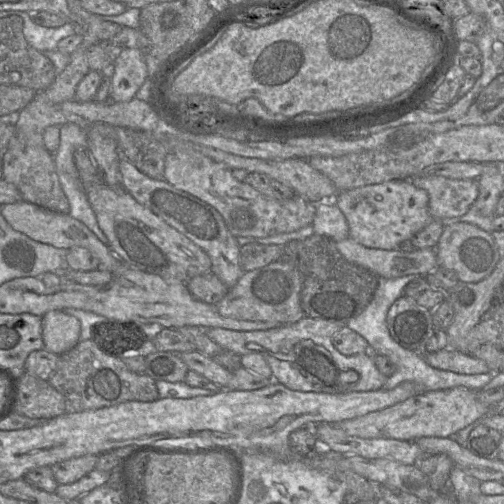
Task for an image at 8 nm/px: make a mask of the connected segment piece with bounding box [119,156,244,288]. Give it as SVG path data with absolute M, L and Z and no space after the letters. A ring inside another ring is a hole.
M128 159L119 161L121 186L133 198L163 219L168 225L185 235L203 249L211 259L211 271L228 287L232 288L244 273L239 259L240 246L229 231L221 214L210 204L182 191L166 180L151 178L139 171Z

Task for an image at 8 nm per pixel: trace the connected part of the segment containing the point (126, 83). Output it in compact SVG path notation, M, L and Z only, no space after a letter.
M123 47L111 66L110 97L115 102L128 102L148 76L144 52L137 48Z

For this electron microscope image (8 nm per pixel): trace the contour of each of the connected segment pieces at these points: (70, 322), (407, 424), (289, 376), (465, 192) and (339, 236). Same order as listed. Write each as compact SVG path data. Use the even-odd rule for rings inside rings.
M52 310L42 316L44 350L58 356L80 342L81 323L63 310Z
M461 387L421 392L393 406L368 413L361 417L345 420L337 425L347 434L360 438L391 438L403 441L415 441L421 437L452 438L459 430L490 414L491 408L483 405L478 400L477 392Z
M304 316L298 322L268 330L235 331L215 327L206 329L205 333L222 350L239 356L261 353L272 371L273 380L290 390L342 394L383 388L388 377L379 371L370 351L346 356L334 347L332 338L343 327L338 321Z
M416 175L409 179L413 185L427 191L429 213L434 219L444 219L465 215L479 195L478 180L451 179L443 176Z
M335 197L316 204L316 213L312 223L315 234L327 236L335 242L349 237L348 222L335 204Z

